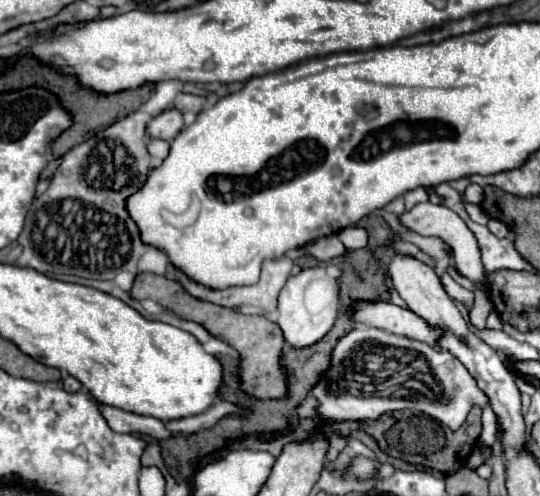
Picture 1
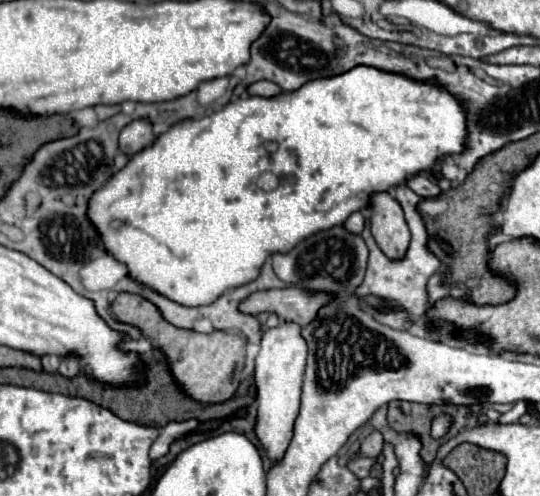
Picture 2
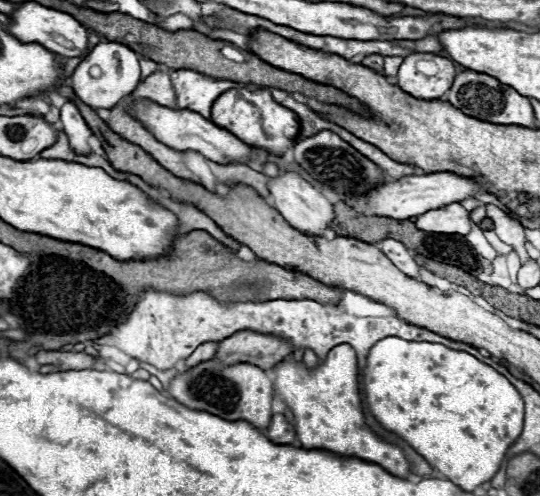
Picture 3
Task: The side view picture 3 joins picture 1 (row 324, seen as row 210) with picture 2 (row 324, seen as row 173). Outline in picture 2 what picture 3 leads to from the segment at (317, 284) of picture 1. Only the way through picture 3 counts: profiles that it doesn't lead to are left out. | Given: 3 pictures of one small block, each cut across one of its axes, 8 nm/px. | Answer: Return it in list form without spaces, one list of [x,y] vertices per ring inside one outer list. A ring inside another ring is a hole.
[[[284,322],[262,334],[262,344],[260,344],[260,352],[256,356],[256,368],[254,368],[256,406],[258,406],[254,432],[256,432],[256,438],[260,440],[264,454],[274,464],[284,458],[286,446],[290,444],[290,438],[292,438],[294,420],[298,416],[304,366],[306,366],[306,342],[300,336],[300,326]]]

